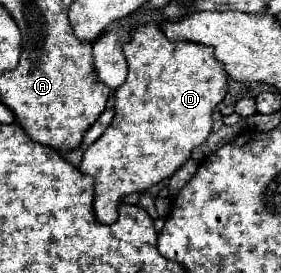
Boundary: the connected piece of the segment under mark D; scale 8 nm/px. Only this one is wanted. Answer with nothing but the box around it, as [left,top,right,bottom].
[79,19,227,225]

